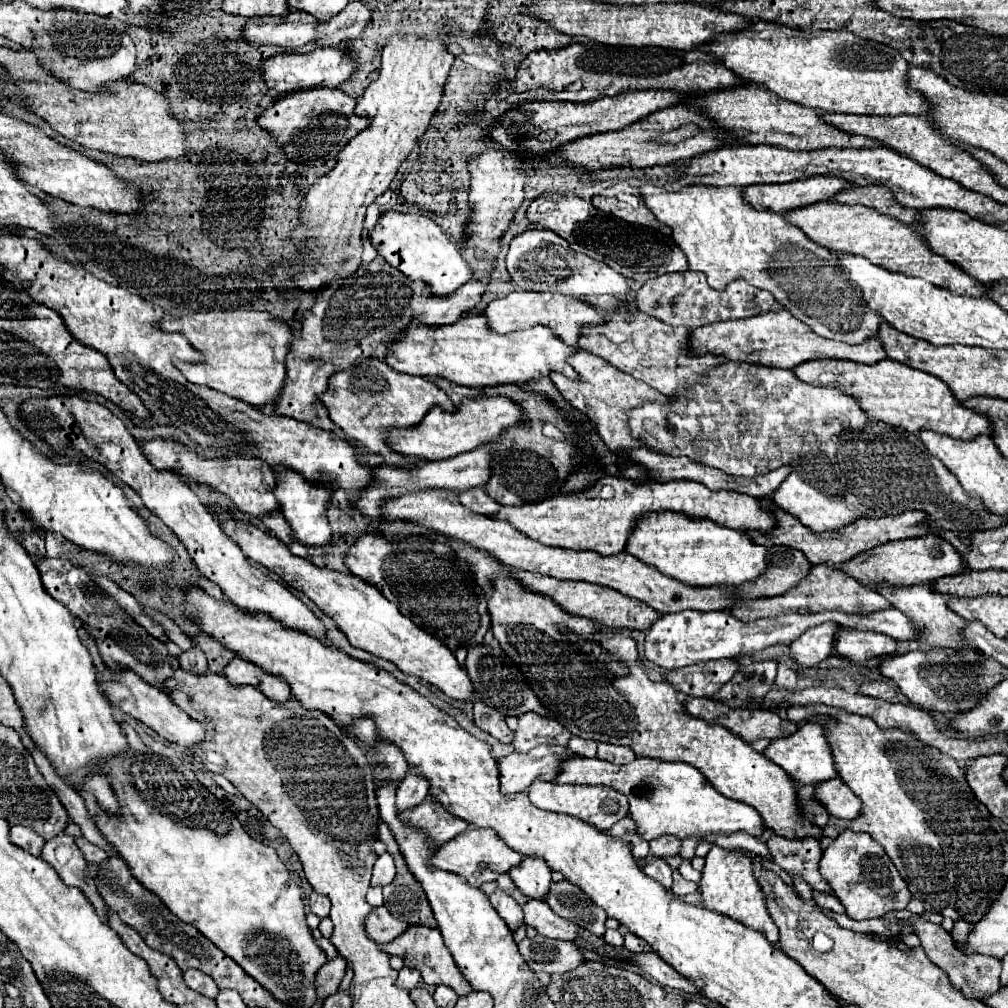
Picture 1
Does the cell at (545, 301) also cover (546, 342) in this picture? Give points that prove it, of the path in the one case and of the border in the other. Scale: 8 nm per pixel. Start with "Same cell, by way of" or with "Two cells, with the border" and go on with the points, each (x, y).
Two cells, with the border (483, 313), (491, 331), (507, 334), (543, 324), (550, 327), (551, 331), (559, 336), (559, 339), (565, 340), (566, 344), (570, 346), (577, 345)

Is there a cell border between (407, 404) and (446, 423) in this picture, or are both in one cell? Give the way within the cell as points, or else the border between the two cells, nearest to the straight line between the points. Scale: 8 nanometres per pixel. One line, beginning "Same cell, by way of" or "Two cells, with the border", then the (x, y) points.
Two cells, with the border (388, 439), (395, 429), (410, 429), (420, 424), (424, 416), (432, 408), (438, 407), (444, 410), (444, 412), (454, 413), (457, 407)

